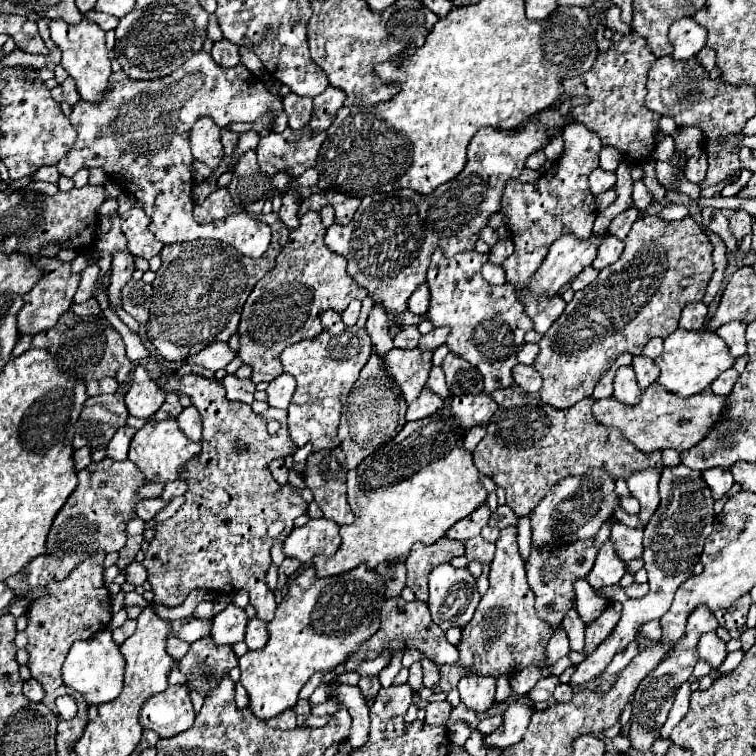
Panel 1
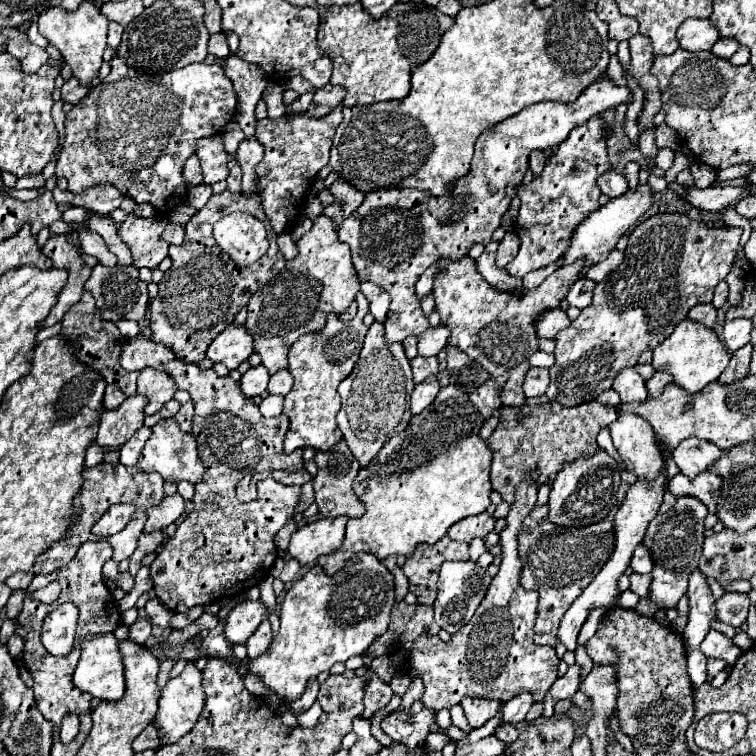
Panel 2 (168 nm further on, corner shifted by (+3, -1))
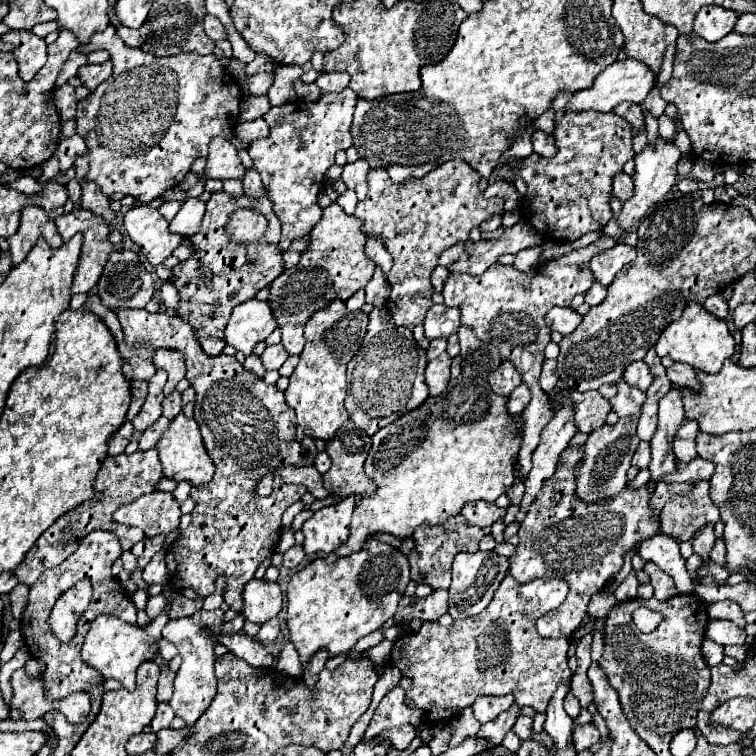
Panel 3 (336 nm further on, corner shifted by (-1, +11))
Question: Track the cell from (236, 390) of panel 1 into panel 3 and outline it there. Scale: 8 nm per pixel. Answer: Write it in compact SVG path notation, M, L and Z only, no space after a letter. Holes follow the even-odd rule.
M276 344L276 346L268 346L260 358L262 358L266 370L278 370L286 362L288 356L290 354L284 350L284 346Z

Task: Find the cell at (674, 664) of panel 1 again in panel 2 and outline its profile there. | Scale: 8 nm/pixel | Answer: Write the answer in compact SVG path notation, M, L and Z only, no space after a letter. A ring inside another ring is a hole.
M700 570L692 572L686 596L690 600L690 610L688 610L688 624L682 632L682 638L684 638L686 652L692 652L692 650L698 650L700 642L712 628L712 620L716 616L716 610L714 610L716 598L710 592L706 584L706 576Z

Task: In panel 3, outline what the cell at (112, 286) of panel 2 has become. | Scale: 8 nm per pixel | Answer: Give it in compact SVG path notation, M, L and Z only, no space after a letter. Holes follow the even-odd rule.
M132 250L112 252L96 288L106 308L144 308L154 296L154 280Z

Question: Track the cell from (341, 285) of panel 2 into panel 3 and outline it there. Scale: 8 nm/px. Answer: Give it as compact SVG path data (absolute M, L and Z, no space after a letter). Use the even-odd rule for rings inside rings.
M336 202L330 204L324 208L320 222L310 232L310 246L302 252L300 264L284 270L272 282L268 302L274 310L278 328L282 330L282 344L290 354L300 354L304 350L304 326L316 310L324 308L334 298L348 300L372 278L376 264L364 254L368 236L362 226L362 220L348 216Z

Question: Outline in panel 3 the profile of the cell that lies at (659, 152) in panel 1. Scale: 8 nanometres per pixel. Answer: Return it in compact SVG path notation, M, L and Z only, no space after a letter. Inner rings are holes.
M662 114L662 116L658 118L658 122L660 122L660 136L664 136L664 138L674 138L674 134L676 134L676 122L674 122L674 118Z

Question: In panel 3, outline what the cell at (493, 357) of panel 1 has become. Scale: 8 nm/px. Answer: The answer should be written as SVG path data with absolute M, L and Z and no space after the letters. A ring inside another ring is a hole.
M600 236L596 242L592 242L586 248L572 250L562 258L538 264L532 272L518 272L514 266L504 264L492 264L484 274L472 276L472 274L460 274L452 272L450 278L444 284L444 304L456 306L462 310L462 324L474 328L476 336L484 342L494 342L500 346L502 360L512 360L514 366L522 374L522 382L528 384L532 392L532 400L528 408L522 412L524 418L524 440L518 456L518 466L522 478L528 476L532 468L532 452L538 446L542 428L552 420L552 406L550 396L546 396L538 384L542 364L544 364L544 348L550 342L552 330L544 322L544 316L554 306L566 306L570 308L570 302L576 294L586 294L590 286L594 284L594 276L590 270L590 260L608 250L614 248L616 242L610 236Z

